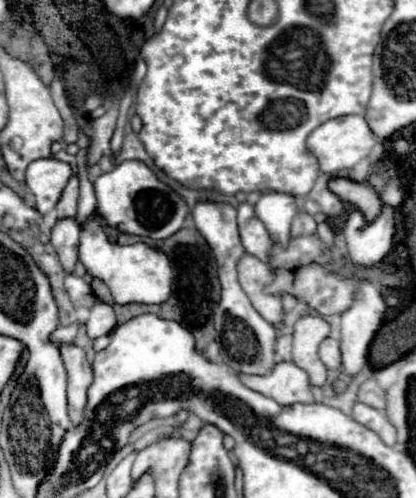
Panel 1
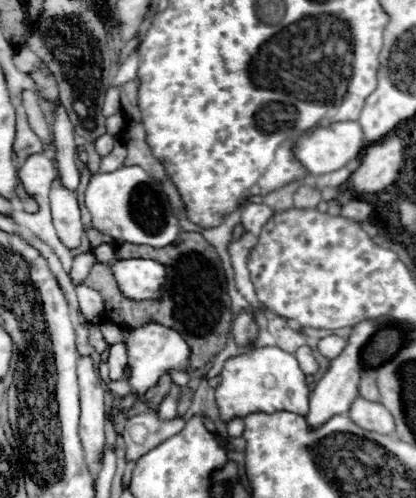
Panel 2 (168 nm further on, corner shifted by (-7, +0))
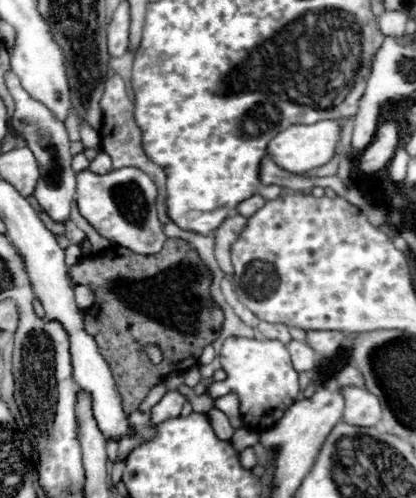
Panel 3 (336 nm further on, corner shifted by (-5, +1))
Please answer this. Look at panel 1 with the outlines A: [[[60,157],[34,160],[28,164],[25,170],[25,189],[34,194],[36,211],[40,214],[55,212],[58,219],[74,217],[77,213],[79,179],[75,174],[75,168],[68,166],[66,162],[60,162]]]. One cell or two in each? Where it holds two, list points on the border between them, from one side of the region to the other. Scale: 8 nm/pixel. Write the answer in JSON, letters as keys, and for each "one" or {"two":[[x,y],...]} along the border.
{"A":{"two":[[74,174],[60,190],[60,195],[53,209],[54,211]]}}

